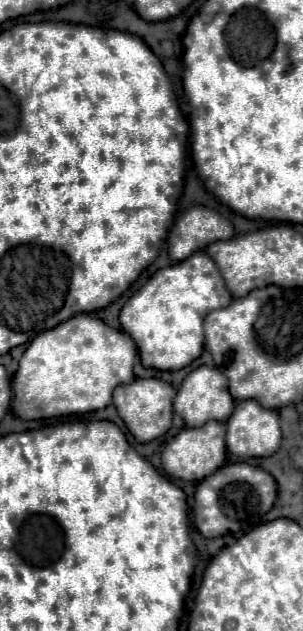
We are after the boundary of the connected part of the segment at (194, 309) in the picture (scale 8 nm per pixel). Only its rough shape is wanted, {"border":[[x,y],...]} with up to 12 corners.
{"border":[[197,251],[159,269],[121,309],[141,363],[203,351],[203,317],[231,303]]}

